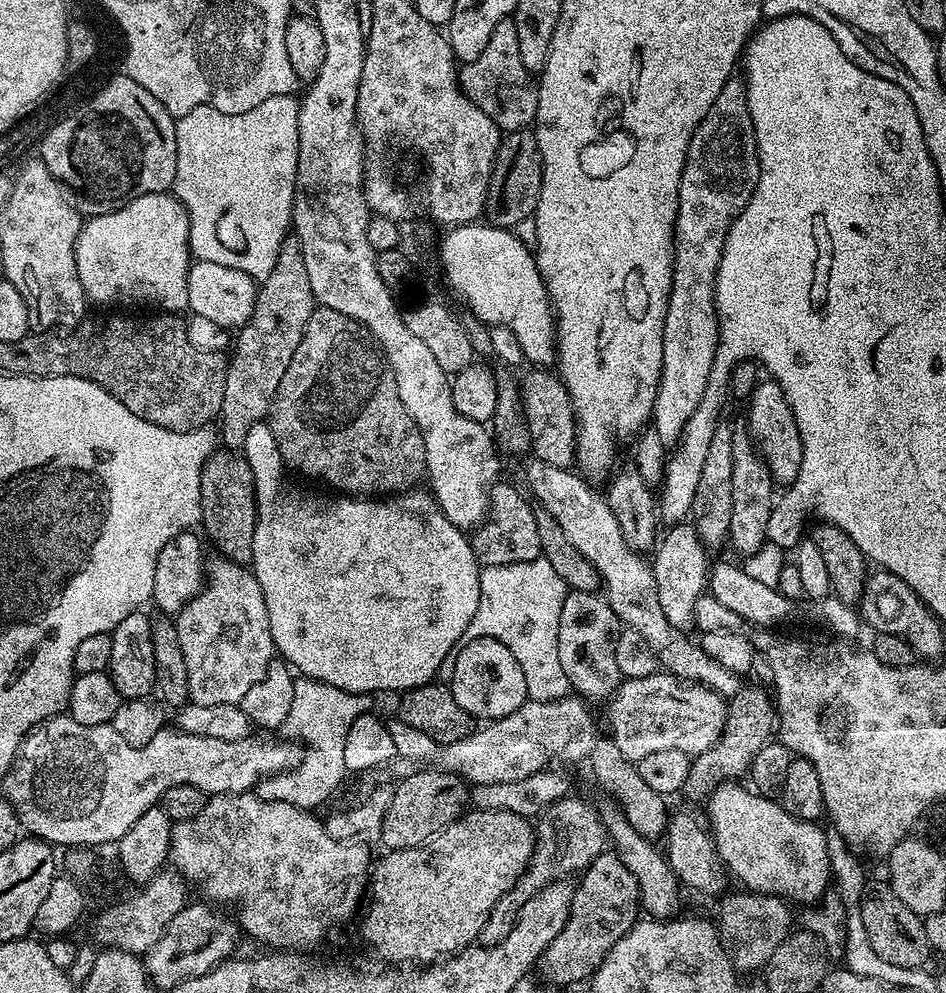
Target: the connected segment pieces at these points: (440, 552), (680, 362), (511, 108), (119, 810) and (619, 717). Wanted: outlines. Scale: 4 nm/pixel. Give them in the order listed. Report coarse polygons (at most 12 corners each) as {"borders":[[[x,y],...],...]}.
{"borders":[[[242,455],[275,651],[347,692],[433,683],[479,609],[431,491],[288,492]],[[744,82],[690,138],[651,418],[677,443],[717,367],[714,286],[759,173]],[[498,22],[460,89],[505,133],[528,128],[538,80]],[[68,714],[25,736],[3,799],[33,837],[115,845],[170,786],[252,792],[294,742],[166,726],[132,748]],[[671,674],[625,679],[607,701],[611,743],[638,762],[693,758],[728,706]]]}

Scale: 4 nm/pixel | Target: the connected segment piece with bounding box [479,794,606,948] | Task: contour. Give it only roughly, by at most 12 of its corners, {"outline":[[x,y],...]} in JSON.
{"outline":[[569,794],[534,828],[528,869],[494,902],[479,943],[514,930],[547,884],[605,851],[599,811]]}

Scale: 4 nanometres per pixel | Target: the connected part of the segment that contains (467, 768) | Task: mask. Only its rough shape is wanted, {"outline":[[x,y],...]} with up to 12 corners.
{"outline":[[579,695],[527,700],[443,745],[465,781],[502,782],[580,760],[596,724]]}

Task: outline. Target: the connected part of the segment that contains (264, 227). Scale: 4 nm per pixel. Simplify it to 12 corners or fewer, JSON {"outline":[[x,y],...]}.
{"outline":[[295,95],[176,120],[196,260],[262,282],[292,228]]}

